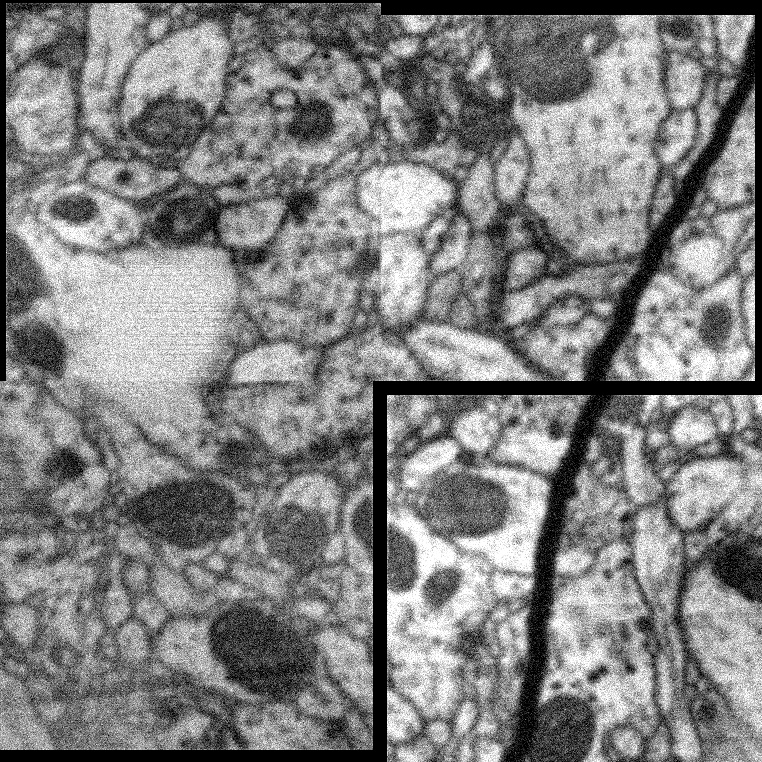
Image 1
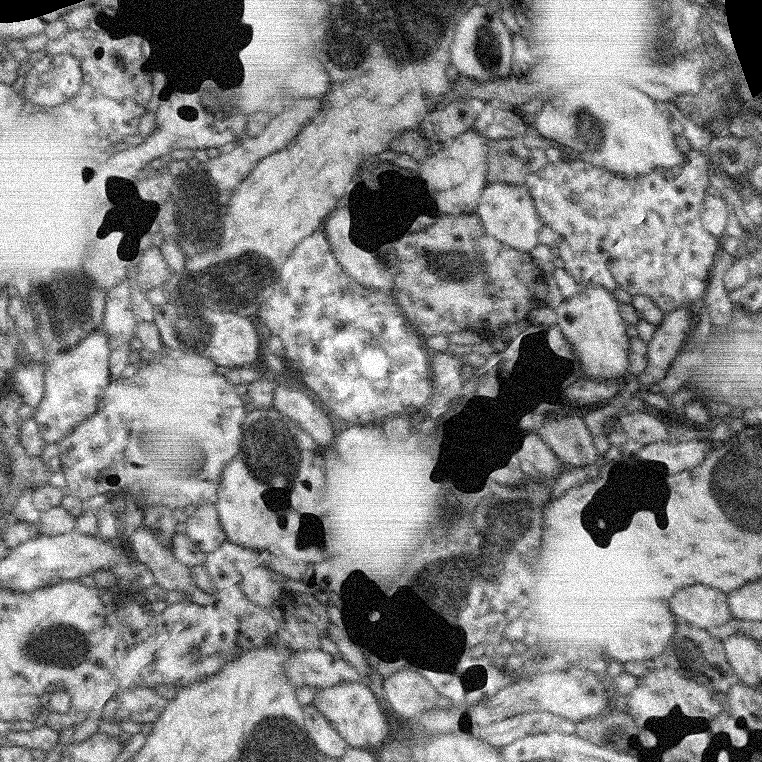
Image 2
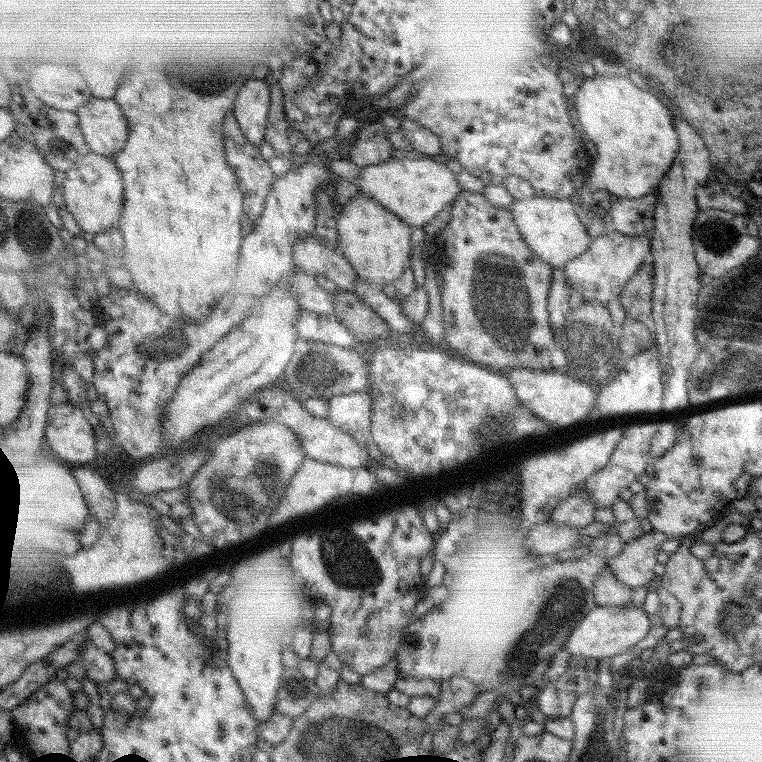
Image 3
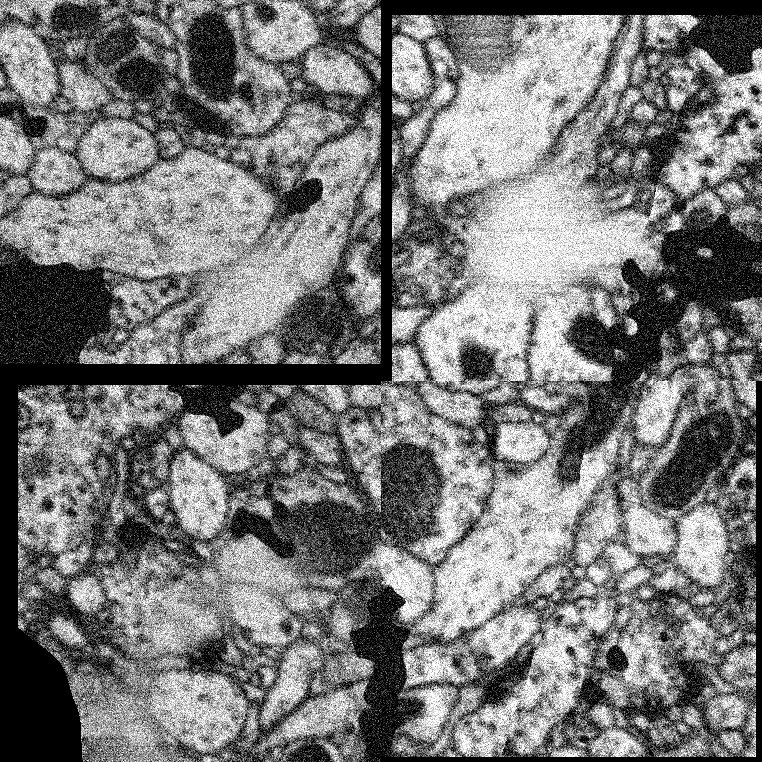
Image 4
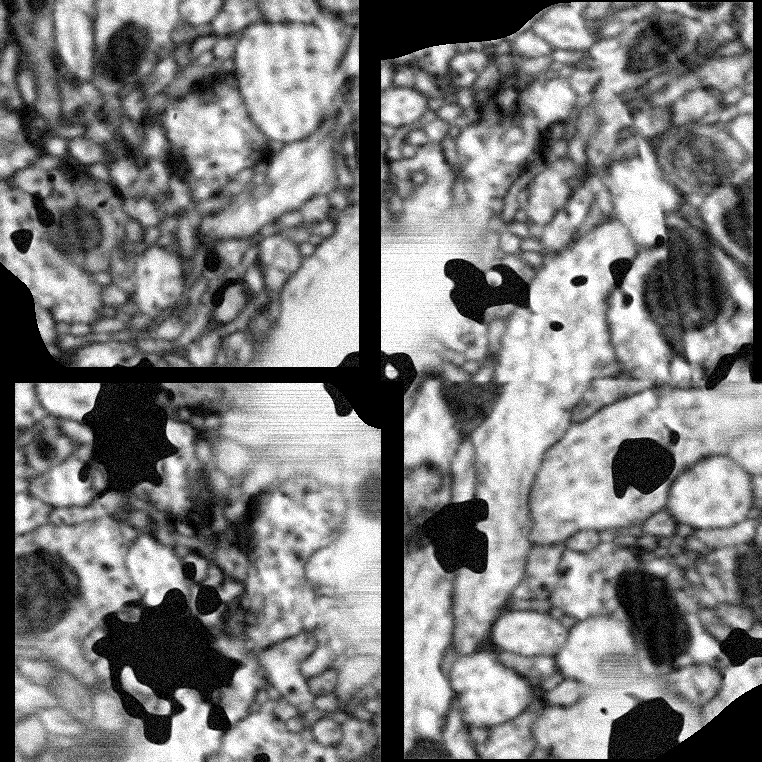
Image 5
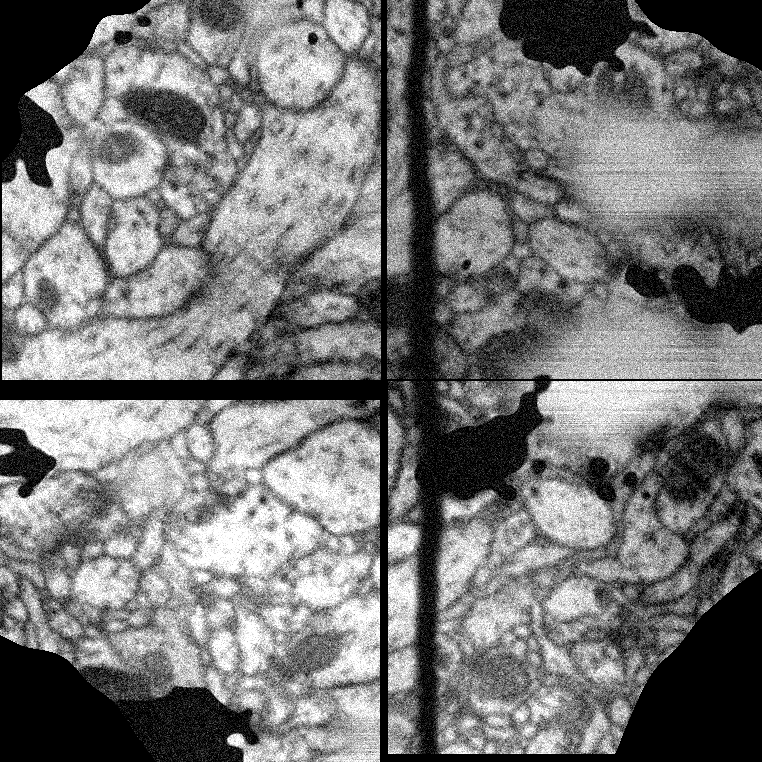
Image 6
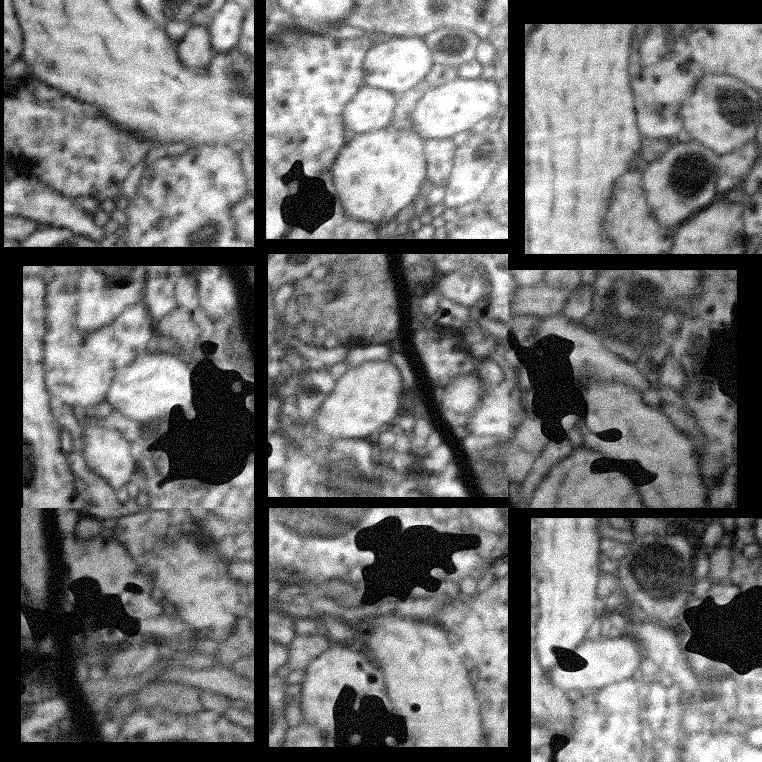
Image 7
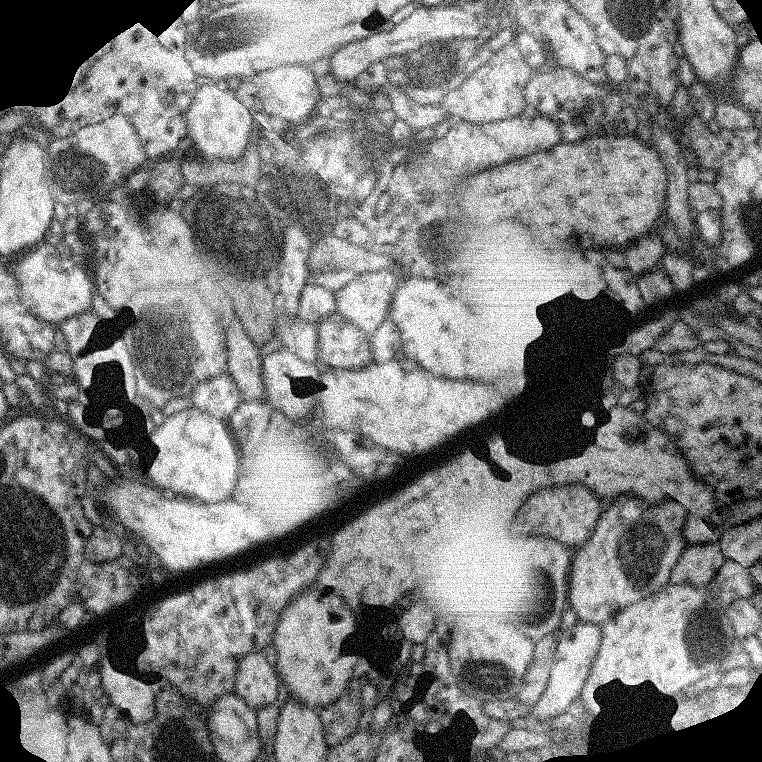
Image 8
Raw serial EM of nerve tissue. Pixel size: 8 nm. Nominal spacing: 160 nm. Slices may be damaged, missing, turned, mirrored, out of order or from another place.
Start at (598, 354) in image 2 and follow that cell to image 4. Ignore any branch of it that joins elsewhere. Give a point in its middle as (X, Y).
(199, 494)

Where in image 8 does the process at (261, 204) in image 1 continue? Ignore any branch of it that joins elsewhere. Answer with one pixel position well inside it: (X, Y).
(53, 289)

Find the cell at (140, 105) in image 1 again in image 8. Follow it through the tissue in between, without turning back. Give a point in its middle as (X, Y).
(25, 209)

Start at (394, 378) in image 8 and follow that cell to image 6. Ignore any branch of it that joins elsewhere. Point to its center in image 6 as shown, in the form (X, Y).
(248, 433)

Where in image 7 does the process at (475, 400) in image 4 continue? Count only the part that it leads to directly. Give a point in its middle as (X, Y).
(516, 460)

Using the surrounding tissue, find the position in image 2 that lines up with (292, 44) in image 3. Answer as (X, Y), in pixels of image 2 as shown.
(750, 402)

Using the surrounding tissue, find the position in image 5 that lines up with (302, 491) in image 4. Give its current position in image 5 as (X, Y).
(68, 633)

